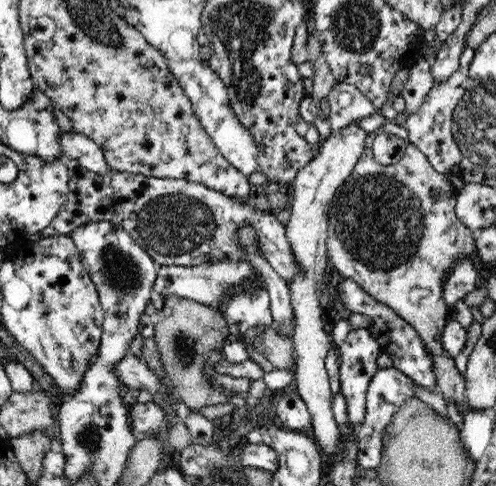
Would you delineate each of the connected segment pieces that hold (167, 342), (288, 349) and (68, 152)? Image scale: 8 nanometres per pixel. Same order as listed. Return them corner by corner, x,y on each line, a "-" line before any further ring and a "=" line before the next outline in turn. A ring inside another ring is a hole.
168,295
163,300
163,307
160,314
156,316
155,336
158,350
161,354
162,363
166,373
172,378
172,383
176,385
176,390
183,405
192,411
199,411
202,406
210,406
212,404
226,403
228,394
220,393
213,388
213,385
204,379
202,375
202,367
204,360
210,356
212,349
219,348
225,344
226,338
231,336
230,327
225,315
218,307
212,307
204,303
200,303
194,299
187,299
176,295
=
266,329
255,340
255,347
270,360
276,369
291,370
295,366
294,343
289,338
280,338
275,330
=
63,133
60,142
65,158
76,159
82,166
96,173
106,173
110,169
102,147
80,133

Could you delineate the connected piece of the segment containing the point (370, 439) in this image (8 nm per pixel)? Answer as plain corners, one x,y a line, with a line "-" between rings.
393,366
378,369
372,376
366,392
366,422
364,422
364,426
360,426
359,430
355,430
358,464
365,469
379,468
384,451
384,430
394,420
394,415
404,402
416,396
416,387
409,376

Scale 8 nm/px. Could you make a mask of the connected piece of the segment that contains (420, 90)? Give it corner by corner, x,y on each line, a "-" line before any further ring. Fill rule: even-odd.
424,59
418,60
410,68
410,71
412,71
410,80
406,82
406,86
404,86
404,90
401,94
405,102
404,112
408,117
417,112
426,93
430,92
430,89
434,87
429,68
430,64

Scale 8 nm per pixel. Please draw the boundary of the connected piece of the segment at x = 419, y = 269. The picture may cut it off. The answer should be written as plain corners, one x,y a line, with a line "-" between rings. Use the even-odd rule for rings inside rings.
386,122
380,126
378,131
370,132
365,136
365,145
356,166
350,173
350,176
339,186
336,190
335,196
329,206
329,220
328,220
328,256
329,264
332,264
334,268
344,276
344,278
351,278
355,280
372,298
375,298
381,303
387,304
390,308
393,308
398,315
400,315
408,324
412,325
412,328
416,329
416,332
422,337
422,344
426,345
430,351
432,351
432,359
434,359
434,372
436,373
436,379
438,379
437,388
442,394
444,402
448,404
454,404
456,410
460,414
464,414
468,410
467,398
465,393
465,377
458,373
456,366
454,365
454,358
450,358
442,350
439,343
439,336
441,335
444,323
449,316
448,308
450,307
444,300
444,284
448,280
448,274
463,260
469,258
470,254
476,254
476,247
474,244
474,231
464,226
464,223
458,218
455,213
455,204
457,203
457,196
459,191
454,184
450,183
449,175
438,172
430,163
429,160
422,154
416,145
407,140
408,134
404,128
404,125
394,124
392,122
-
388,133
399,136
407,142
405,149
405,155
398,162
390,165
380,165
376,159
374,159
374,153
372,153
372,142
377,134
-
436,189
440,193
439,201
432,201
430,197
430,190

